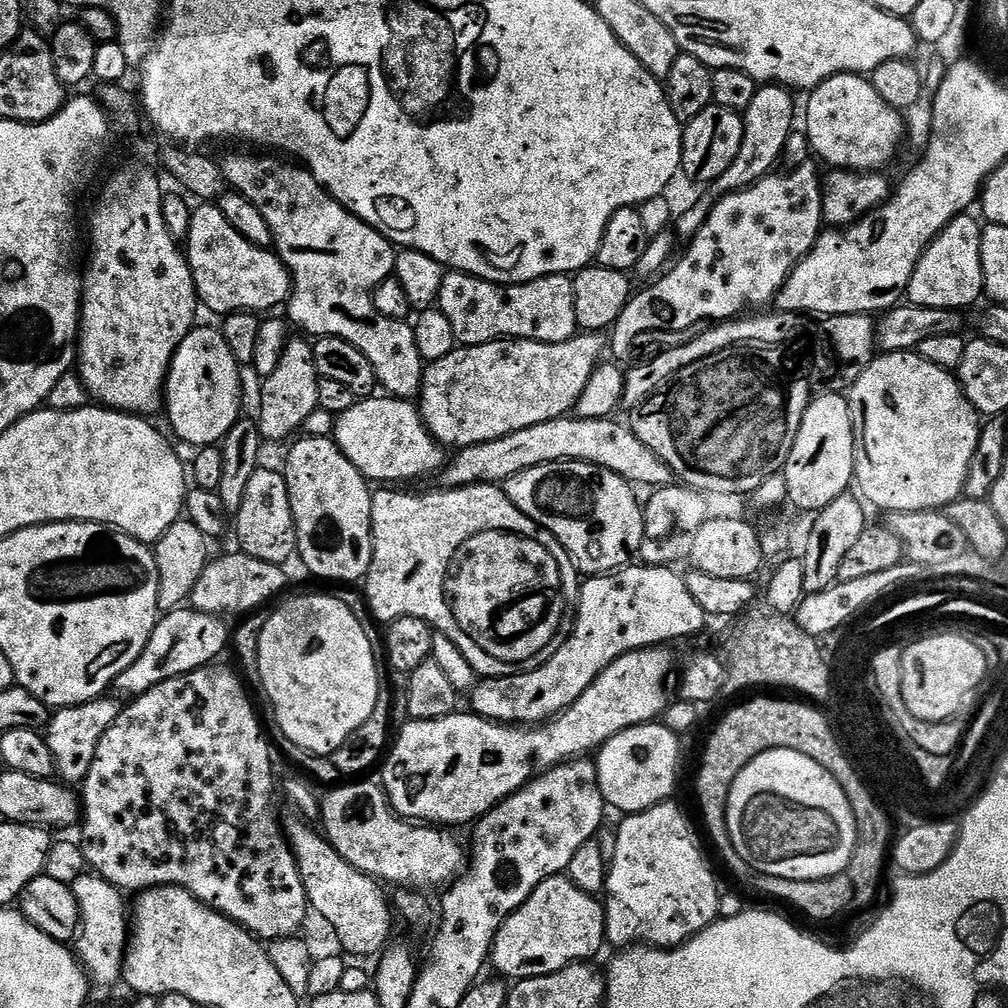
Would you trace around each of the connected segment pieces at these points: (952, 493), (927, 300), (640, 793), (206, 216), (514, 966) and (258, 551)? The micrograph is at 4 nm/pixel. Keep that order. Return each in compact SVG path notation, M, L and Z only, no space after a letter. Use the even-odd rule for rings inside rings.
M915 351L890 352L877 355L849 388L846 395L854 434L854 484L860 487L859 495L868 504L881 508L884 514L930 512L947 509L961 499L982 420L949 369L926 362Z
M961 214L936 235L925 248L906 289L909 304L927 308L955 308L968 310L979 296L985 295L982 258L980 257L980 234L982 224L972 214Z
M649 722L622 730L600 745L595 753L594 763L596 785L604 796L605 805L609 809L617 808L620 814L631 814L645 812L647 808L665 803L671 797L668 795L676 788L676 775L680 772L680 740L681 737L671 732L663 722Z
M204 202L196 207L191 209L189 218L186 259L199 303L219 314L276 308L279 304L281 307L290 295L291 277L275 251L246 242L246 238L226 222L215 203Z
M557 874L555 876L547 876L535 890L530 894L530 898L526 898L526 902L522 902L522 906L518 906L514 911L507 913L501 919L500 928L497 929L495 936L492 938L492 944L490 947L490 964L497 968L504 976L512 976L513 981L527 979L530 976L546 975L552 971L562 970L567 964L572 964L576 961L588 962L591 961L591 956L599 950L600 947L605 947L606 937L604 934L604 913L602 911L602 904L599 899L593 893L583 892L581 888L567 875Z
M260 468L257 472L247 473L240 493L240 505L236 508L236 540L240 543L239 551L245 556L280 564L294 544L290 496L283 471Z

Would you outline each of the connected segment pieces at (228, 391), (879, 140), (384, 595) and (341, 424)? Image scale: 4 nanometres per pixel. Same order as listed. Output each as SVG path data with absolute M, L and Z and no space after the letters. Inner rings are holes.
M193 327L176 348L176 353L168 365L168 375L162 393L163 407L168 407L168 420L180 440L195 446L212 446L224 439L227 432L241 419L242 413L236 407L240 404L241 365L236 363L226 338L213 328Z
M860 74L831 76L816 88L811 89L808 100L808 126L806 133L809 149L816 152L832 170L871 173L871 168L880 168L900 148L900 139L904 136L904 120L897 109L892 108L874 90L871 79Z
M467 484L464 488L449 488L440 492L395 492L395 487L384 486L372 493L372 558L368 561L368 570L362 577L364 596L372 607L372 612L383 622L391 622L399 616L422 618L429 629L441 632L458 650L468 650L468 638L454 626L454 620L446 606L442 604L438 576L442 574L444 562L452 546L458 538L466 538L472 532L484 528L510 528L538 538L550 550L546 552L562 552L561 546L541 524L534 522L510 499L507 491L496 484Z
M388 394L376 395L357 399L349 409L335 417L334 439L342 454L350 458L352 465L369 482L416 480L419 476L437 473L445 463L445 449L428 433L417 405Z

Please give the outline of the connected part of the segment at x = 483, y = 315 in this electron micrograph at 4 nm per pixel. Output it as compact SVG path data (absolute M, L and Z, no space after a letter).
M445 271L440 287L438 307L446 314L450 330L460 346L478 346L491 340L511 338L514 340L537 340L538 342L566 342L577 335L576 311L574 310L573 277L543 276L525 284L496 284L493 280L483 280L468 272Z

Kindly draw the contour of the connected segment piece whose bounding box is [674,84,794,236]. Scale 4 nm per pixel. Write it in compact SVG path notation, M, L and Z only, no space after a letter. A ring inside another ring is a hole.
M766 84L759 87L750 106L742 114L743 118L743 136L742 147L738 152L738 157L730 164L724 174L718 179L711 181L710 190L703 193L698 204L691 208L689 212L678 216L674 222L675 231L685 236L696 234L712 211L713 205L722 196L732 192L738 192L743 188L748 188L767 175L776 165L777 160L783 155L787 136L793 131L794 125L794 102L789 89L781 85Z

